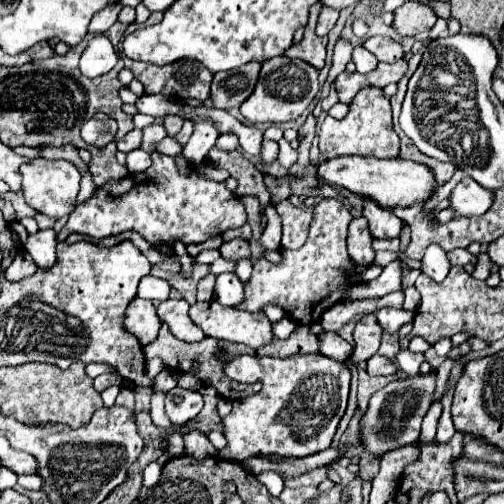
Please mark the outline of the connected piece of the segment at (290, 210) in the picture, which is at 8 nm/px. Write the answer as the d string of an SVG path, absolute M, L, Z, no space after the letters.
M289 199L279 201L275 205L279 217L283 219L283 241L281 245L287 249L301 247L307 239L307 229L311 223L311 211L295 207Z

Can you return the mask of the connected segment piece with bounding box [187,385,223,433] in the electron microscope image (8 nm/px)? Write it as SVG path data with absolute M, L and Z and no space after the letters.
M203 385L198 391L201 391L203 396L204 407L195 419L187 421L187 425L195 431L201 431L201 433L211 433L211 431L223 433L223 423L221 423L221 417L217 413L217 403L219 403L221 396L217 395L217 391L211 389L209 385Z

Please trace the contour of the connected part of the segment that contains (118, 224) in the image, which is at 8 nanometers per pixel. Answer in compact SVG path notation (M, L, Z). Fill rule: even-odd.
M157 151L151 153L151 157L153 163L145 173L129 175L117 183L111 181L105 187L99 187L95 197L77 205L57 239L63 241L73 231L103 239L107 235L133 229L141 233L151 245L159 245L163 241L173 243L175 239L181 239L187 245L201 243L217 233L223 233L225 229L241 227L247 221L245 205L233 197L224 182L201 179L195 171L185 177L177 171L173 157Z

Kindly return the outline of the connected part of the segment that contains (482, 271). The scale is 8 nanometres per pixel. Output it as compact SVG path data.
M479 253L479 263L473 271L473 277L479 277L479 279L487 279L489 273L491 273L491 267L493 267L493 261L489 259L487 253Z

